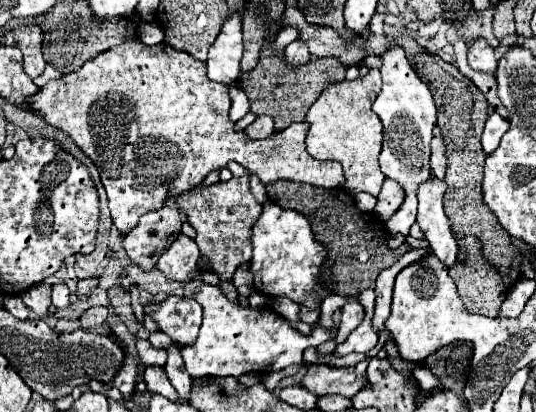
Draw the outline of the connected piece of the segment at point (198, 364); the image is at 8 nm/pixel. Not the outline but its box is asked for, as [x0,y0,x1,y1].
[182,283,340,379]

